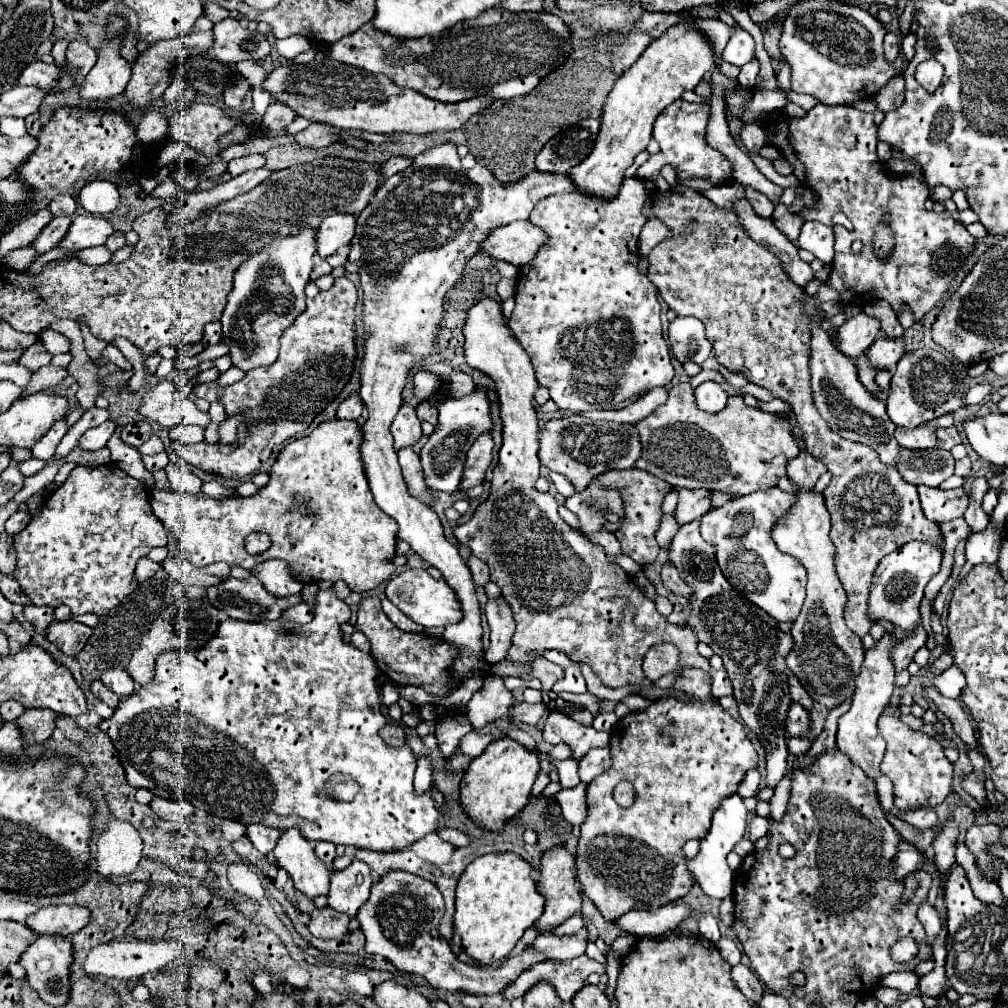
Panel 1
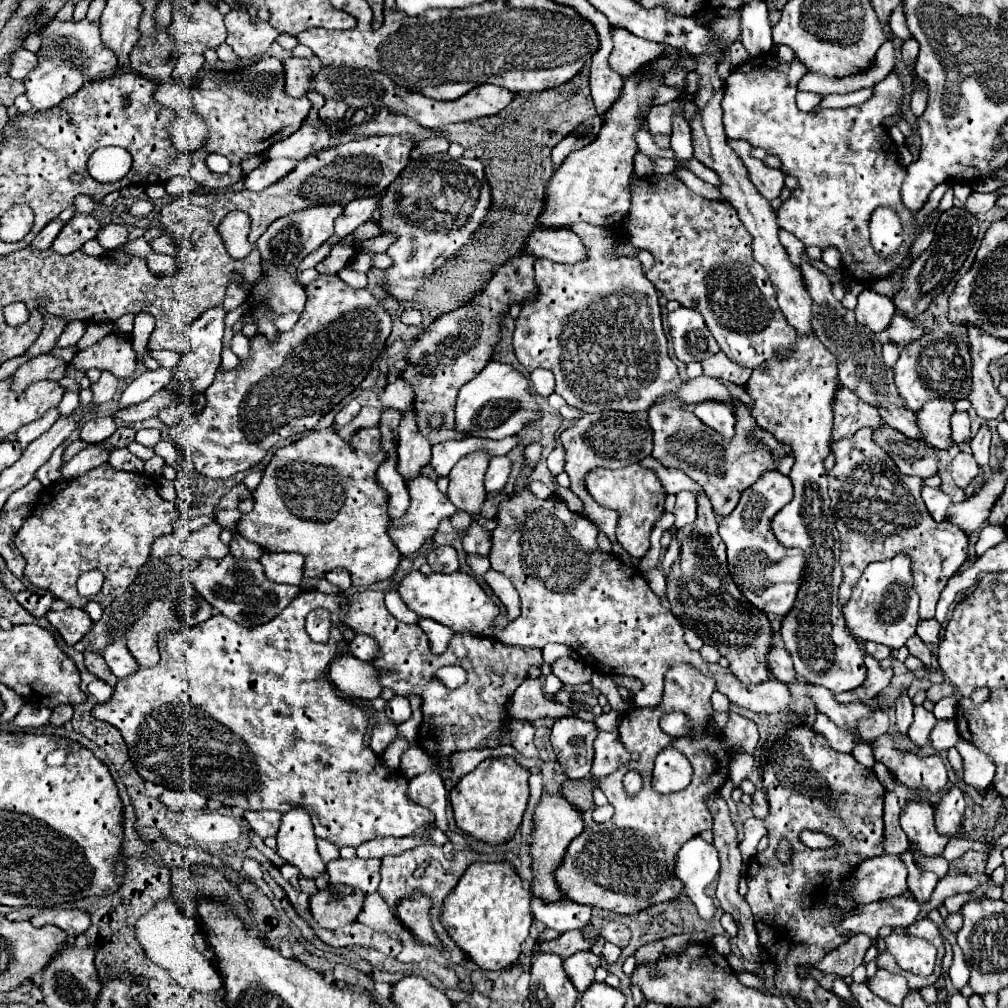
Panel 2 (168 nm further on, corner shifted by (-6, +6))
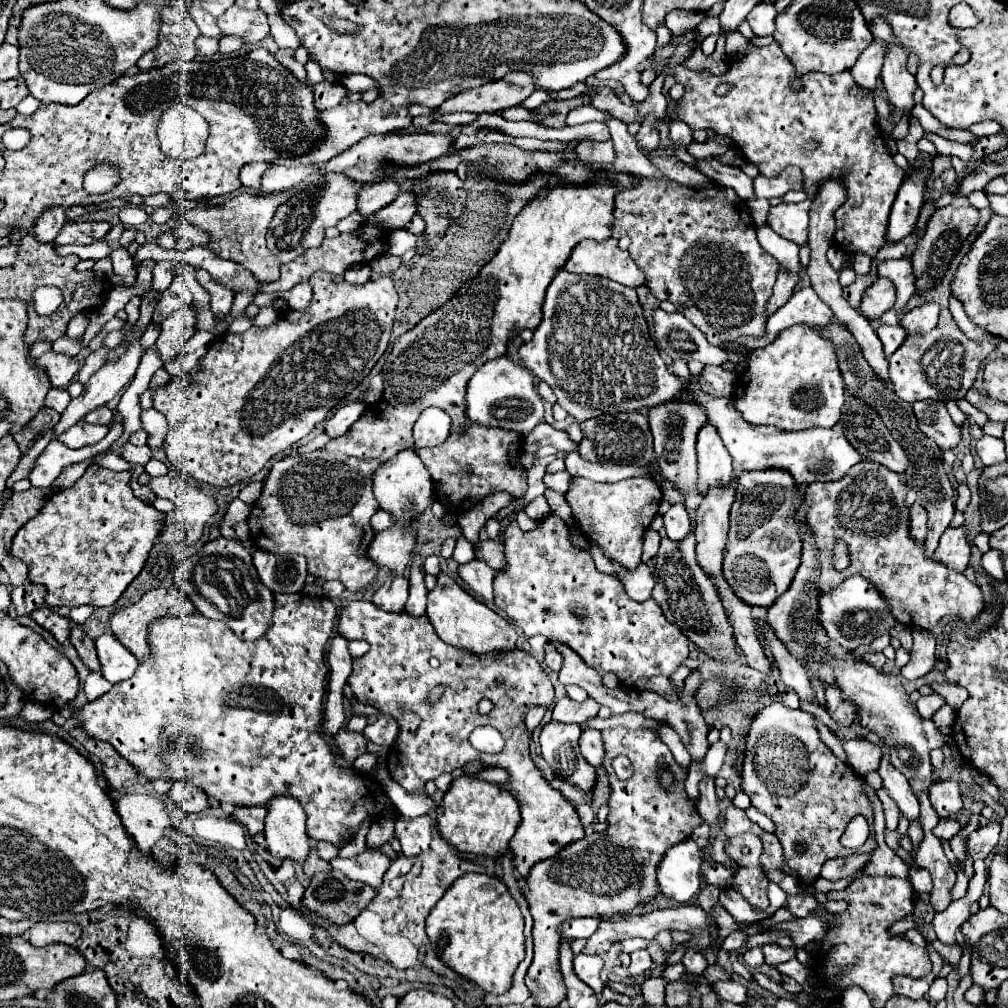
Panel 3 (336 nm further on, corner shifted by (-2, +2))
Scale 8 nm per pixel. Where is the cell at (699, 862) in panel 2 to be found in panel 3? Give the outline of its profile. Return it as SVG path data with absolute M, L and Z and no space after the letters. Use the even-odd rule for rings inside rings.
M692 838L672 846L658 866L660 892L678 902L688 902L700 890L700 848Z

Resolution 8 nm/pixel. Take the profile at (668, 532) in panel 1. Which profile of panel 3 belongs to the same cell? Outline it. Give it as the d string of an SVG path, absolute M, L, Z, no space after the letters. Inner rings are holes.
M648 528L648 532L644 534L644 554L642 554L642 562L648 562L650 558L656 556L660 546L660 534L654 532L652 528Z

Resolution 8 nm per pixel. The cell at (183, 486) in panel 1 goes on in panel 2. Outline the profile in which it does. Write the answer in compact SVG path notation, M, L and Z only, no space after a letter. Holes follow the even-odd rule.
M160 440L160 442L154 446L154 452L156 452L158 456L162 456L170 466L174 466L174 462L176 462L176 458L178 458L174 444L170 444L170 442L166 442L166 440Z

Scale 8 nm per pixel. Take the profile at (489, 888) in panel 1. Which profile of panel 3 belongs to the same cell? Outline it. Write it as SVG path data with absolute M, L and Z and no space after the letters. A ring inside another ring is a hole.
M464 874L428 916L426 932L446 966L476 982L488 994L504 994L512 974L524 960L524 916L506 884L488 874Z

